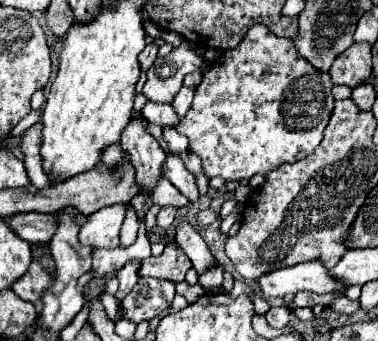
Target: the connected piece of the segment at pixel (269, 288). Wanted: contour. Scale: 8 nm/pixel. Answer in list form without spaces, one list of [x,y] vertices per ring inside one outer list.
[[[318,260],[266,272],[258,278],[258,286],[264,296],[274,296],[274,298],[286,296],[286,294],[296,294],[300,290],[310,290],[314,294],[346,290],[340,282],[336,282],[328,274],[324,264]]]

